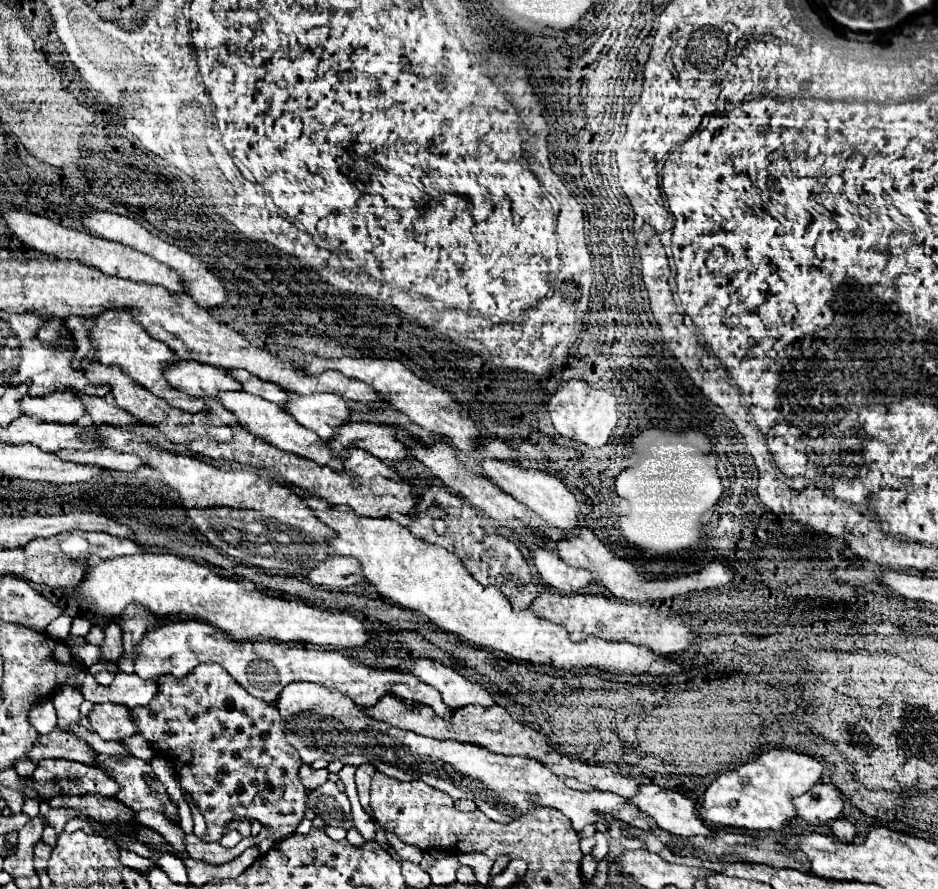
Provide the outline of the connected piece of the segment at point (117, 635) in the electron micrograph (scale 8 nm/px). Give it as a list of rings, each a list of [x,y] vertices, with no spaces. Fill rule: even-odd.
[[[110,623],[104,627],[106,631],[106,639],[100,645],[102,649],[102,657],[100,659],[110,659],[110,661],[118,661],[124,653],[122,649],[122,629],[116,623]]]

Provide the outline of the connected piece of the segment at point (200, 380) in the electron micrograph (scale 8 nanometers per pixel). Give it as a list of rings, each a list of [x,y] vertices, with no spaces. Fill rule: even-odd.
[[[176,361],[176,365],[168,367],[168,373],[164,373],[168,377],[168,383],[190,395],[190,397],[202,397],[202,395],[210,395],[216,397],[218,391],[238,391],[242,389],[242,385],[232,379],[224,369],[220,367],[212,367],[212,365],[200,365],[198,361]]]

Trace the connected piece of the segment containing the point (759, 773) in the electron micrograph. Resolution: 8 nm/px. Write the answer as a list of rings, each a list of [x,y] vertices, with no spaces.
[[[770,747],[754,763],[744,763],[734,771],[716,777],[698,807],[700,817],[710,825],[732,825],[742,829],[774,829],[780,831],[796,817],[792,797],[806,793],[820,781],[822,763],[810,755],[790,749]]]

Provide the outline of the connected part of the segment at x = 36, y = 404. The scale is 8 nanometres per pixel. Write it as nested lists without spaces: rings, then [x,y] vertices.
[[[52,391],[42,397],[24,397],[20,407],[24,415],[58,423],[76,423],[86,413],[82,403],[70,391]]]

